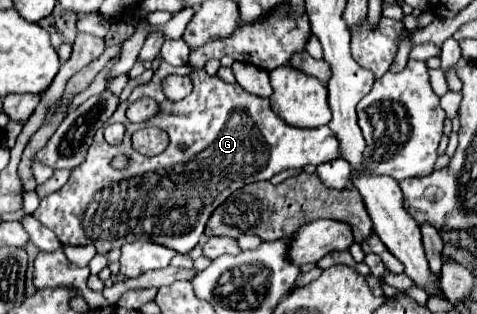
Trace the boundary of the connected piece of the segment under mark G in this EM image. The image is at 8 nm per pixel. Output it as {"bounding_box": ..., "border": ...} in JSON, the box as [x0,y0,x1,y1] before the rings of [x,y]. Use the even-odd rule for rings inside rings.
{"bounding_box":[33,62,339,254],"border":[[[163,62],[161,68],[153,74],[153,80],[149,84],[137,86],[131,92],[131,96],[123,104],[119,104],[115,114],[105,122],[105,124],[113,124],[113,122],[125,124],[127,132],[125,132],[123,142],[119,146],[107,144],[103,138],[103,126],[101,126],[95,132],[93,144],[87,152],[87,158],[83,160],[83,164],[79,164],[71,172],[69,182],[61,190],[57,190],[41,200],[41,204],[33,212],[33,216],[41,224],[51,228],[63,246],[93,244],[97,248],[97,254],[107,254],[111,248],[121,248],[125,242],[149,240],[149,242],[167,246],[179,254],[187,254],[189,250],[193,250],[199,244],[205,224],[207,224],[209,216],[213,214],[213,210],[227,196],[231,196],[231,192],[235,192],[237,188],[253,184],[253,182],[261,182],[261,180],[271,180],[275,174],[279,174],[283,170],[305,168],[307,164],[319,166],[319,164],[335,160],[339,156],[339,142],[333,136],[329,126],[319,126],[315,130],[299,130],[295,126],[287,126],[287,122],[283,122],[271,110],[269,98],[259,98],[255,94],[249,94],[239,84],[227,84],[217,76],[209,76],[205,70],[191,74],[193,90],[189,96],[185,96],[179,102],[167,100],[163,94],[163,88],[161,88],[163,78],[167,74],[183,74],[183,70],[191,70],[191,68],[187,64],[175,68],[167,62]],[[145,96],[159,102],[161,114],[157,114],[155,118],[151,118],[145,124],[129,122],[125,116],[127,106]],[[145,126],[157,126],[169,134],[171,142],[169,142],[169,148],[165,148],[165,152],[149,158],[149,156],[143,156],[137,150],[133,150],[131,136],[135,130],[145,128]],[[117,154],[125,154],[131,160],[129,168],[123,172],[111,168],[111,164],[109,164]]]}

